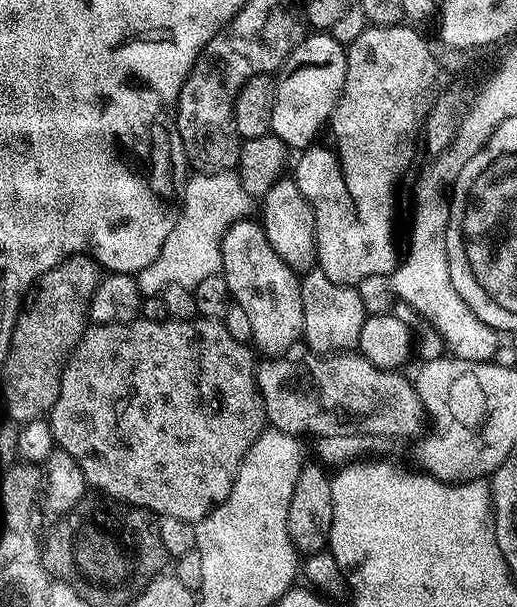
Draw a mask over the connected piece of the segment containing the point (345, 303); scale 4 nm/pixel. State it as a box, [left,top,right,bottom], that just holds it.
[300,268,368,356]

